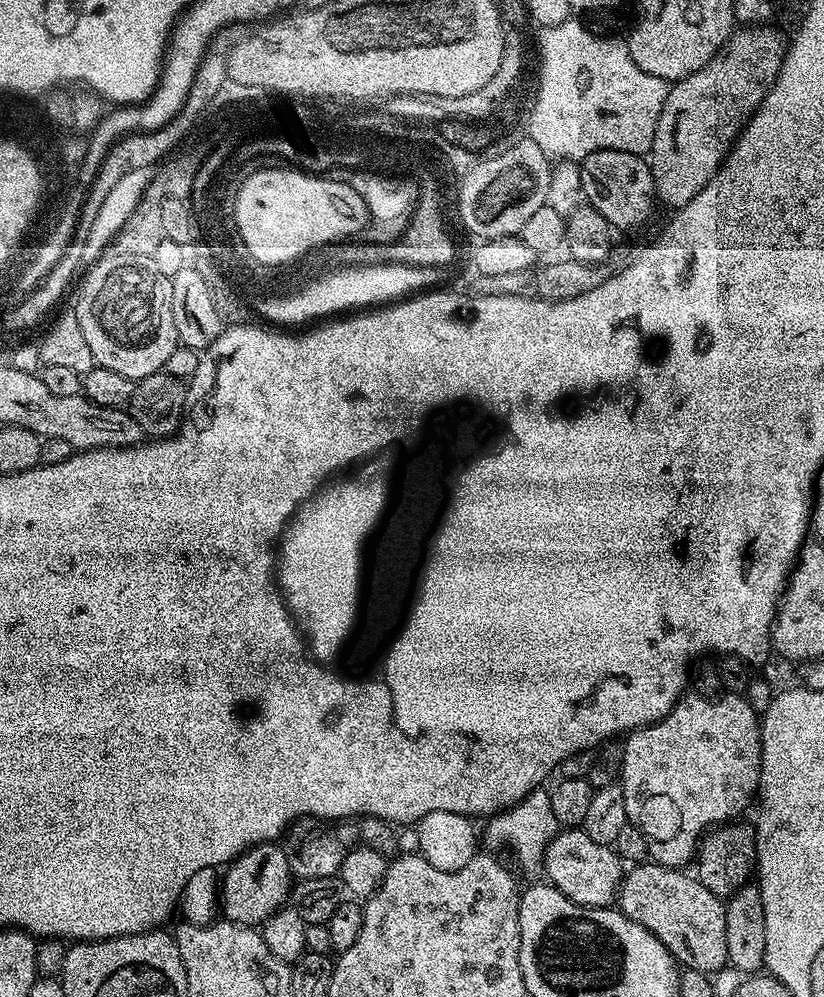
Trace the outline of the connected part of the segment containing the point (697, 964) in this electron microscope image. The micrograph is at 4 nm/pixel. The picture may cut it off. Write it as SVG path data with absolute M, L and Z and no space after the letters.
M640 862L623 873L618 893L618 908L626 918L638 922L654 938L658 938L670 950L670 954L684 968L693 968L699 972L717 974L728 964L726 954L726 910L725 901L719 896L710 894L706 886L696 879L695 875L675 868L663 868L655 862Z

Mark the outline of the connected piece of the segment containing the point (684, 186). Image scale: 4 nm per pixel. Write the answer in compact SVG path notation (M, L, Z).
M740 26L728 37L728 41L694 74L684 80L677 80L662 102L662 114L658 114L658 126L654 126L654 142L650 153L652 176L656 179L656 195L659 203L669 204L669 209L684 208L707 186L720 169L728 152L736 143L748 119L764 101L764 95L778 78L786 51L786 36L776 26Z

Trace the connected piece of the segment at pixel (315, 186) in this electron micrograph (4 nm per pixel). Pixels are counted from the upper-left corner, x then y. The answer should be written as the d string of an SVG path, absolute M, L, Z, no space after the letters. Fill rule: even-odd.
M282 166L286 168L262 168L257 167L248 176L243 177L239 182L238 187L234 192L234 215L235 215L235 228L240 233L242 242L246 244L246 250L254 254L262 263L264 262L282 262L286 266L291 265L293 262L298 261L301 253L304 253L310 246L318 246L319 244L334 243L336 241L347 241L349 238L355 237L355 232L363 233L369 221L368 211L362 202L362 198L358 198L358 194L353 190L348 183L343 179L340 180L327 180L327 175L324 174L309 174L304 170L297 170L292 166Z

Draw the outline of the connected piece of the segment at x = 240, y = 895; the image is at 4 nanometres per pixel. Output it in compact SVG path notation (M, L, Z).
M276 842L255 844L223 869L219 885L219 907L223 919L231 924L263 925L279 908L289 903L288 891L291 888L294 888L294 877L283 847Z

